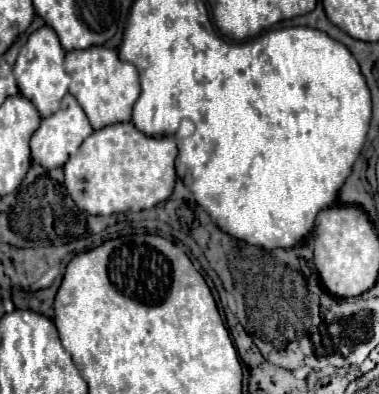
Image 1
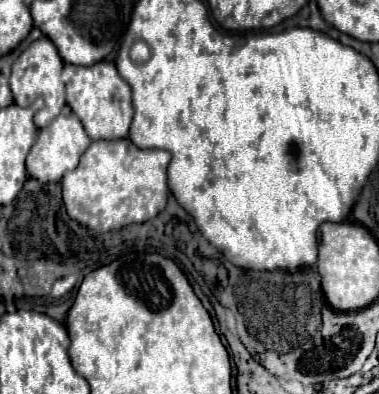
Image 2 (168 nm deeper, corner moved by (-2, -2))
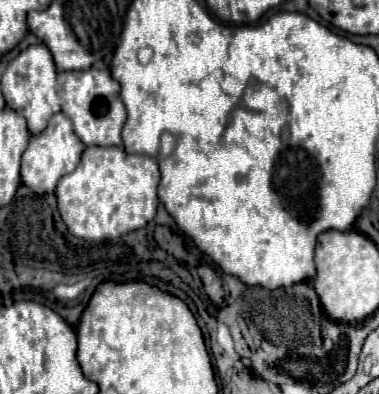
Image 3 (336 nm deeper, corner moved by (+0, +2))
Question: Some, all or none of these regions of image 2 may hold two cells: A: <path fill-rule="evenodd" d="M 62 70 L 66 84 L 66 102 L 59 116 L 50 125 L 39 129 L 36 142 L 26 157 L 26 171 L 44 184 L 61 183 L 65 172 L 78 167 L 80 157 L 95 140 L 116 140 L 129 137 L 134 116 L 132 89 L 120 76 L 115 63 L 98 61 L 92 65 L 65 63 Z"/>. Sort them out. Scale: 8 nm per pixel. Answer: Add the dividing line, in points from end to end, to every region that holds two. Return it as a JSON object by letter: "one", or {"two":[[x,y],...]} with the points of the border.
{"A":{"two":[[68,104],[81,123],[85,133],[92,140]]}}

